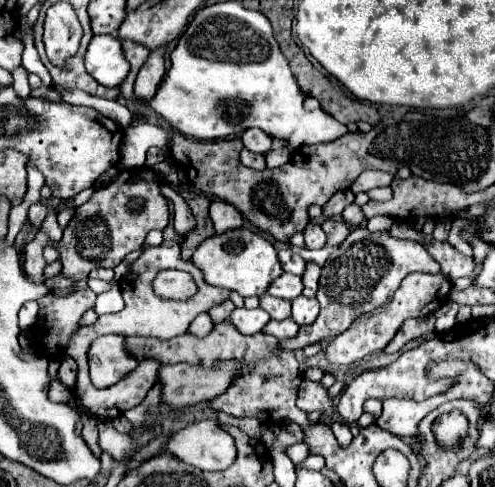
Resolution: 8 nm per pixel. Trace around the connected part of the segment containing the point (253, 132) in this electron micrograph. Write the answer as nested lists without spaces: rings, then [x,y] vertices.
[[[249,128],[247,132],[243,132],[241,140],[243,140],[243,146],[255,154],[267,154],[271,150],[271,136],[267,136],[259,128]]]

